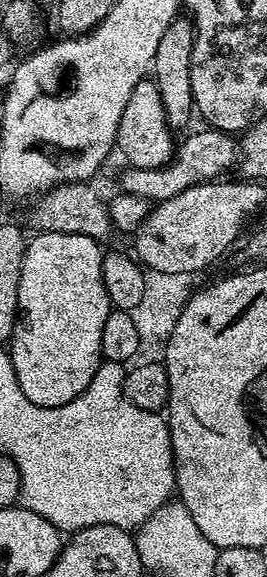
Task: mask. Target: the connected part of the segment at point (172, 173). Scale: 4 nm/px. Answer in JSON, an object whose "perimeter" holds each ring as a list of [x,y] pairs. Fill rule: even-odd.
{"perimeter":[[[203,129],[179,140],[174,151],[174,158],[165,167],[128,167],[120,179],[119,190],[125,195],[142,197],[153,204],[166,201],[170,197],[178,197],[186,189],[199,183],[210,183],[219,180],[228,170],[238,163],[238,143],[229,132],[215,129]]]}

